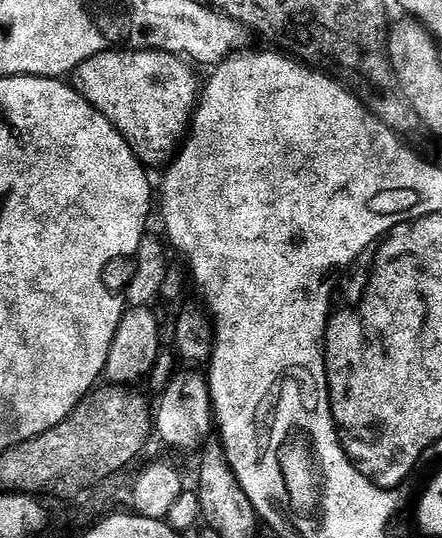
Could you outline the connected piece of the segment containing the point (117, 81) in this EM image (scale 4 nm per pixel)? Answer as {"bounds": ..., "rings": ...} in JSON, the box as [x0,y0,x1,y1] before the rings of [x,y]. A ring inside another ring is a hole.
{"bounds":[77,50,187,166],"rings":[[[112,50],[89,58],[77,70],[78,91],[118,127],[145,166],[168,163],[163,144],[175,136],[171,129],[171,112],[179,108],[175,100],[183,100],[187,96],[187,84],[182,80],[183,72],[179,69],[183,63],[184,57],[174,52]]]}

